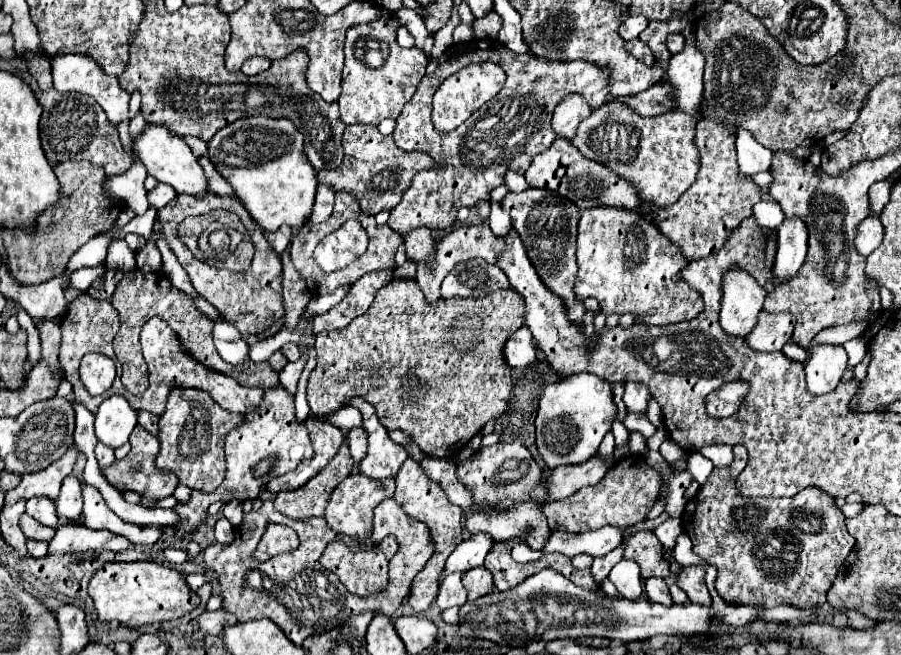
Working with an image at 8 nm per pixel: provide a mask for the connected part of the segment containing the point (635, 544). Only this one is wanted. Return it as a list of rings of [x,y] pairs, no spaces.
[[[639,531],[625,543],[625,559],[633,559],[641,567],[641,577],[663,577],[671,575],[669,561],[663,559],[663,545],[653,531]]]

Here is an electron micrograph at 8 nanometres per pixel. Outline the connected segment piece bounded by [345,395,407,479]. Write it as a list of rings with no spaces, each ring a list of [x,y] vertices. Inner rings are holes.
[[[355,395],[345,405],[357,407],[361,411],[363,429],[367,431],[367,455],[359,461],[359,471],[373,479],[393,477],[407,459],[405,447],[389,437],[387,429],[379,423],[375,407],[367,403],[365,397]]]

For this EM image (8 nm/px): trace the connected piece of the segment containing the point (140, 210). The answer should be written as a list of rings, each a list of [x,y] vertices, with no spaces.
[[[135,155],[131,169],[119,177],[107,177],[103,189],[111,199],[115,195],[119,199],[123,199],[133,209],[135,215],[145,215],[145,211],[149,209],[147,189],[143,185],[145,177],[147,177],[147,169],[145,169],[145,165],[141,165],[139,157]]]

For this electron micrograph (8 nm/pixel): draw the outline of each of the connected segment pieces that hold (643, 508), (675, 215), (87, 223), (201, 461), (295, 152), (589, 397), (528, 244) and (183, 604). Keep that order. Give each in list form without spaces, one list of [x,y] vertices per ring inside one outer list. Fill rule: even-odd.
[[[627,455],[621,461],[617,461],[611,471],[593,487],[579,489],[573,493],[573,497],[567,497],[563,501],[553,501],[545,505],[545,517],[549,521],[551,531],[563,529],[563,531],[595,531],[605,525],[615,527],[631,527],[639,521],[645,521],[647,513],[653,509],[655,499],[659,491],[659,477],[649,469],[643,455]]]
[[[705,117],[695,131],[695,141],[701,149],[701,169],[697,173],[697,181],[681,195],[677,205],[651,215],[653,225],[661,229],[661,233],[665,233],[673,243],[677,243],[687,259],[701,259],[717,251],[725,243],[725,237],[745,217],[751,215],[751,207],[761,201],[759,187],[751,181],[751,177],[739,175],[735,129]]]
[[[89,161],[61,163],[55,167],[55,175],[61,185],[59,201],[57,205],[45,209],[37,217],[37,227],[33,229],[33,233],[21,227],[1,229],[1,237],[9,255],[9,269],[13,277],[17,277],[21,283],[27,285],[37,285],[57,277],[65,269],[69,257],[89,239],[93,239],[101,231],[107,231],[125,207],[123,201],[111,201],[103,195],[101,185],[107,175],[101,167]]]
[[[173,387],[169,391],[167,397],[167,407],[165,413],[159,419],[159,455],[157,455],[157,467],[171,471],[179,477],[181,485],[187,485],[189,489],[199,489],[199,491],[215,491],[223,479],[225,479],[225,437],[227,433],[231,433],[233,429],[237,429],[241,423],[245,421],[243,415],[237,413],[229,413],[227,409],[219,407],[213,397],[201,389],[193,389],[193,387]]]
[[[265,115],[237,119],[235,123],[215,133],[215,137],[209,141],[207,157],[221,173],[221,177],[227,179],[227,183],[233,187],[239,201],[249,211],[251,219],[263,231],[277,231],[281,225],[303,227],[309,221],[313,201],[315,201],[317,177],[315,177],[315,169],[311,167],[311,163],[303,153],[303,135],[289,119],[271,119]]]
[[[578,373],[570,375],[567,379],[561,379],[559,383],[553,383],[545,387],[541,399],[539,399],[539,411],[535,419],[537,427],[537,449],[549,469],[559,467],[559,465],[573,465],[573,463],[585,463],[589,457],[593,457],[603,441],[603,437],[611,431],[611,425],[617,417],[617,405],[613,401],[613,391],[611,383],[601,379],[592,373]]]
[[[525,189],[523,193],[507,193],[505,199],[501,201],[501,209],[511,215],[513,229],[519,233],[541,281],[545,281],[545,285],[549,285],[553,293],[561,295],[561,299],[569,309],[569,317],[573,317],[573,321],[579,321],[581,325],[585,307],[583,301],[577,299],[573,289],[579,269],[575,259],[575,235],[581,209],[577,209],[573,201],[547,189]],[[543,205],[547,205],[547,209],[543,209]]]
[[[105,563],[89,581],[89,595],[95,603],[99,621],[119,621],[129,629],[143,623],[173,621],[189,613],[199,597],[193,593],[181,573],[157,563]]]

